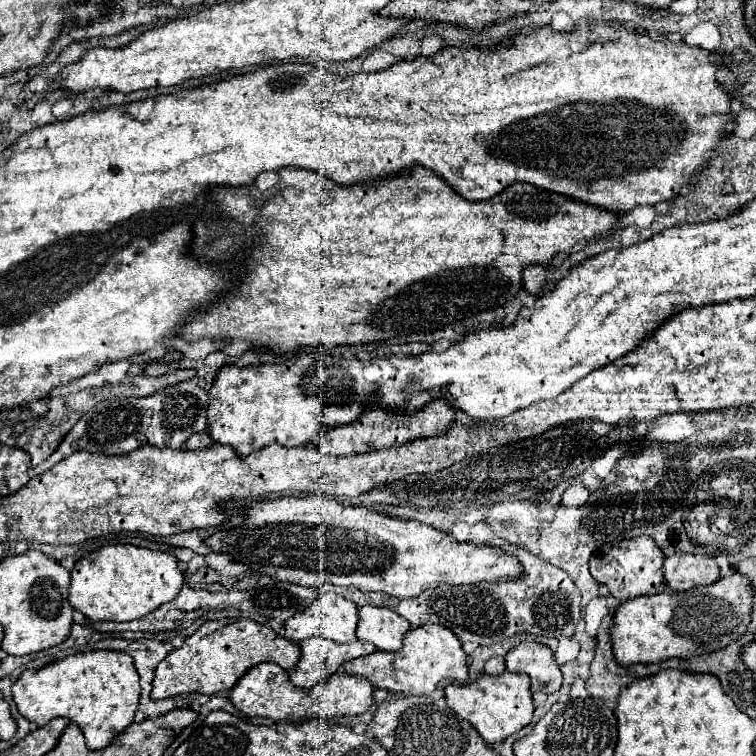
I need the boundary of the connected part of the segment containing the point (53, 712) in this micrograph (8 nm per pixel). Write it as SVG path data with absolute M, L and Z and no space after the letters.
M88 651L70 655L36 671L24 671L12 683L12 695L20 715L38 727L54 717L66 717L82 729L90 749L104 749L134 721L140 685L130 655L118 651Z

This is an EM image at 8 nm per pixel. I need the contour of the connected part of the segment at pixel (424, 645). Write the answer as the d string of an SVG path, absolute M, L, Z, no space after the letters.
M422 625L410 629L404 635L404 645L398 653L376 651L368 657L346 661L342 667L348 675L360 675L368 679L376 689L404 695L430 695L442 679L452 679L458 683L468 679L468 655L454 633L442 625Z

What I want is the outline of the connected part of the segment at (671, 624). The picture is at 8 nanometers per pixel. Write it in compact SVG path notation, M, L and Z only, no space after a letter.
M734 573L712 585L694 587L684 593L664 591L624 601L614 613L610 639L614 657L622 667L636 663L660 663L672 657L694 657L724 649L730 641L740 639L750 623L752 587L748 577Z

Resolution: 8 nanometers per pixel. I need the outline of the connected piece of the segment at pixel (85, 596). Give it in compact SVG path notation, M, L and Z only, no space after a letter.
M108 545L76 561L72 569L68 601L72 603L74 609L84 613L92 621L132 621L172 601L182 589L182 585L184 585L184 575L178 569L178 561L174 553L152 551L152 549L134 547L134 545Z

